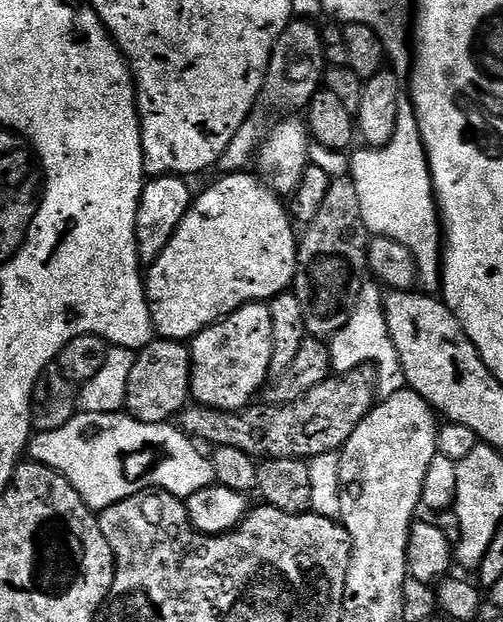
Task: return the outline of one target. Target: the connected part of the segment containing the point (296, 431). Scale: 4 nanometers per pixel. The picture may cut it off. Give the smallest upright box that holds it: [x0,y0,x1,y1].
[176,366,376,461]

